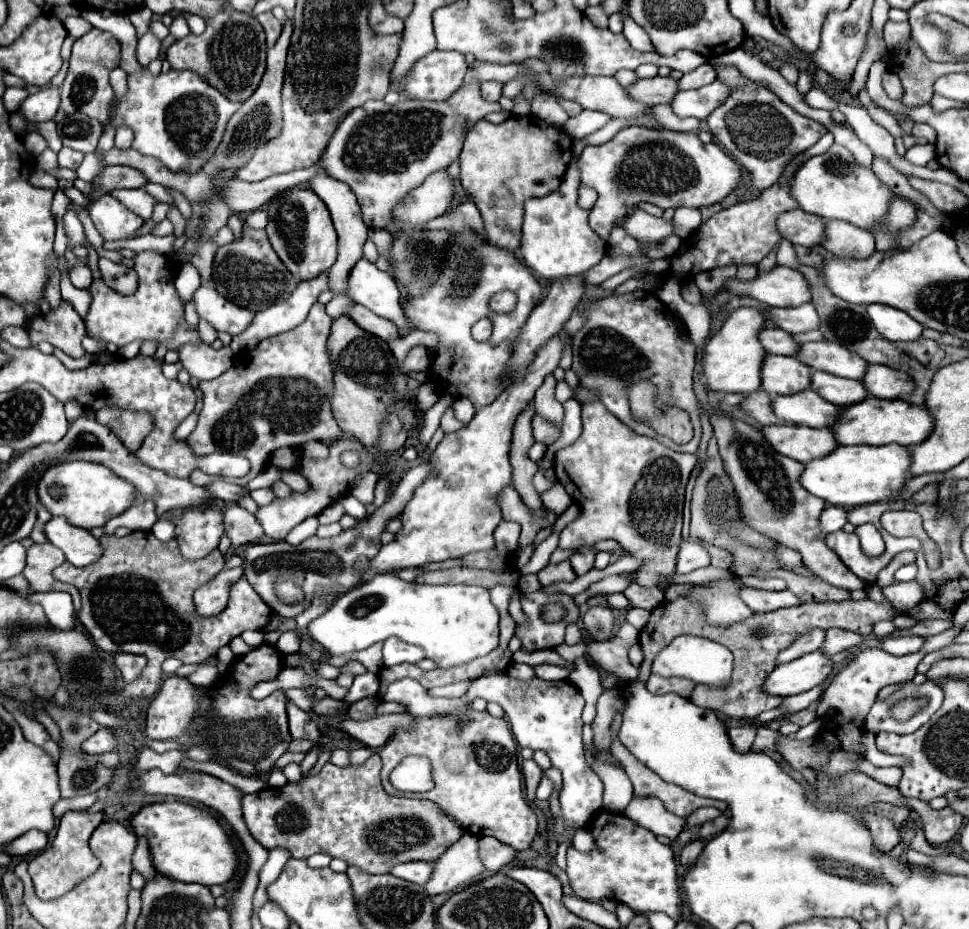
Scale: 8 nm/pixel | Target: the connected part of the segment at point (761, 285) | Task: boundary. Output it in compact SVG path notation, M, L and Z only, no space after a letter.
M782 265L774 267L772 271L758 273L756 281L736 281L736 279L732 279L732 281L728 281L726 291L730 291L732 295L754 297L764 307L798 307L798 305L804 305L804 303L812 301L812 293L810 293L806 277L800 271L790 269L790 267L782 267Z

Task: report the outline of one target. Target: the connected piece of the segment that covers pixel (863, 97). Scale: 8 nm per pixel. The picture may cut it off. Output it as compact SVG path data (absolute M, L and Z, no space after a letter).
M866 87L859 93L858 98L871 118L883 126L894 138L903 135L898 121L889 112L874 104L866 91Z

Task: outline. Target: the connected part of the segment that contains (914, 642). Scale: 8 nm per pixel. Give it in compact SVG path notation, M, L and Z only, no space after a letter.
M898 637L898 639L882 639L880 649L892 655L906 655L906 653L916 653L924 645L924 637Z

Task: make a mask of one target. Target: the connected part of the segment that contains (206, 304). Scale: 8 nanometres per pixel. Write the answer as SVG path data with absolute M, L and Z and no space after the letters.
M200 285L194 293L194 305L200 319L208 321L216 331L240 335L254 319L254 313L226 301L214 287Z

